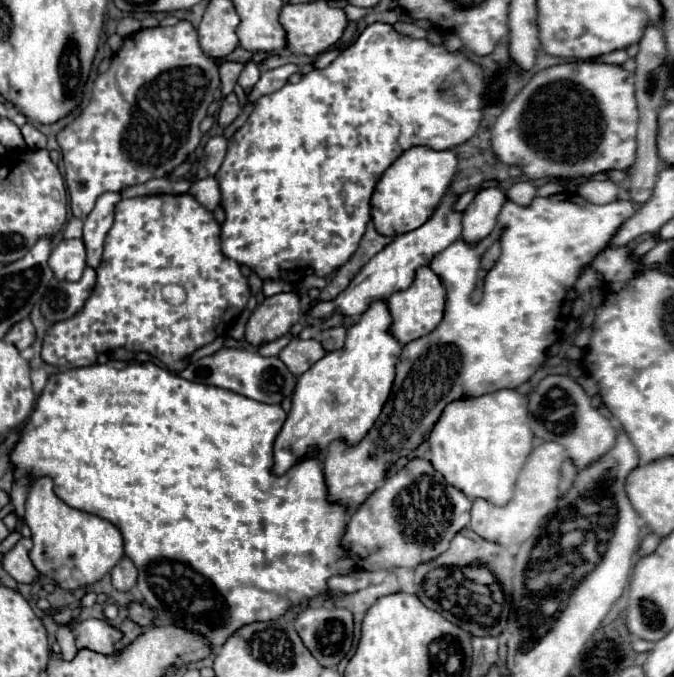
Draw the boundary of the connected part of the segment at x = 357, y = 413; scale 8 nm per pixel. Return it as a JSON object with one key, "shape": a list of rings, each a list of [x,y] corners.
{"shape":[[[375,301],[361,315],[359,323],[347,329],[345,347],[339,351],[327,353],[323,359],[319,359],[309,371],[305,371],[297,379],[291,411],[279,431],[279,435],[275,439],[275,447],[273,447],[273,459],[275,459],[273,473],[275,475],[285,475],[295,463],[301,463],[309,455],[311,447],[315,447],[319,453],[323,453],[327,449],[327,443],[331,443],[331,439],[347,439],[347,443],[359,443],[359,439],[363,439],[363,435],[367,435],[367,431],[375,425],[375,421],[391,393],[391,385],[393,385],[393,377],[395,377],[395,363],[401,353],[399,341],[389,335],[389,325],[391,325],[391,315],[389,315],[387,303]]]}

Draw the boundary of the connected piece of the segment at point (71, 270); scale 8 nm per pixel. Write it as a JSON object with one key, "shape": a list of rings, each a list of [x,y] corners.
{"shape":[[[63,239],[49,257],[49,267],[57,279],[79,281],[85,265],[85,243],[81,239]]]}

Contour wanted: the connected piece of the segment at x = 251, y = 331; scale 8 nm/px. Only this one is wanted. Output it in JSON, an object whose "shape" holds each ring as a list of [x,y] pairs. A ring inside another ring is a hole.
{"shape":[[[277,293],[267,297],[249,317],[245,327],[245,339],[259,347],[261,343],[275,341],[283,337],[291,325],[295,325],[301,317],[301,299],[297,293]]]}

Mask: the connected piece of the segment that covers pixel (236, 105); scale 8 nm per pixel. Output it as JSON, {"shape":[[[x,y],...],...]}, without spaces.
{"shape":[[[231,93],[231,95],[227,95],[227,97],[223,99],[223,105],[221,105],[221,109],[219,109],[217,121],[219,121],[221,127],[227,127],[227,125],[231,125],[231,123],[237,119],[239,113],[241,113],[241,103],[239,103],[239,99],[235,97],[235,93]]]}

